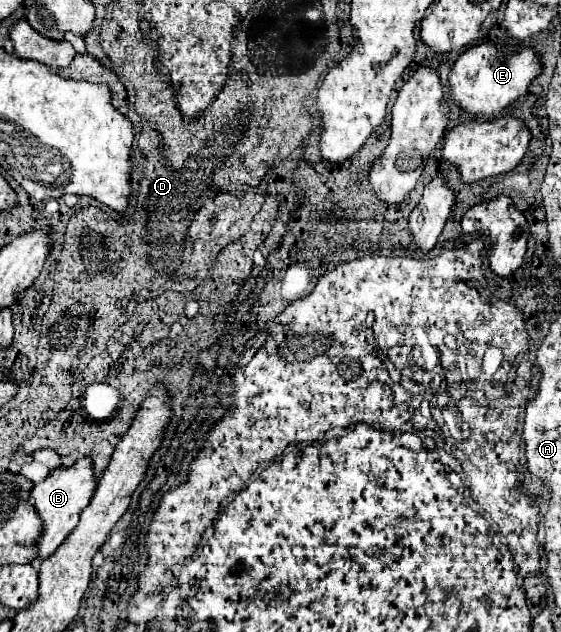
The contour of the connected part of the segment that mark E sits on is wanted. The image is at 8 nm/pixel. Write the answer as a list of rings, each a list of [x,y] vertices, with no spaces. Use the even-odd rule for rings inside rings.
[[[481,43],[481,45],[469,47],[453,63],[449,71],[451,99],[455,105],[461,107],[461,111],[469,115],[495,119],[517,97],[525,95],[529,83],[539,75],[539,71],[541,71],[541,59],[529,47],[519,49],[517,53],[507,53],[505,49],[499,49],[497,45]]]

